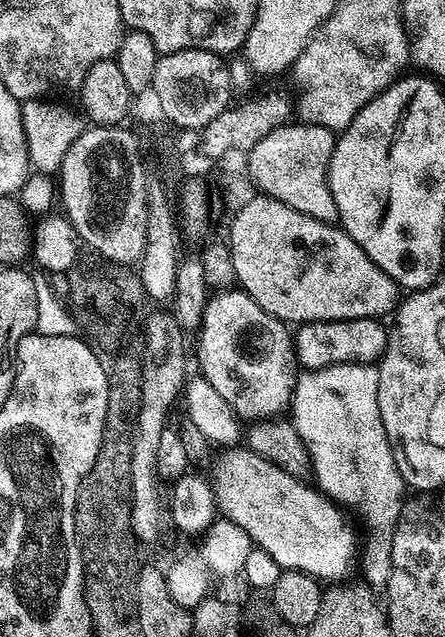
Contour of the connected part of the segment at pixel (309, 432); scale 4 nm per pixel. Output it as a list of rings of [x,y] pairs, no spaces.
[[[339,364],[307,369],[299,373],[298,381],[294,384],[293,410],[292,424],[310,453],[312,474],[315,479],[318,477],[317,489],[338,503],[339,507],[354,506],[366,529],[366,539],[360,542],[361,577],[365,585],[375,592],[385,591],[388,576],[392,576],[392,536],[408,487],[396,468],[388,432],[384,432],[384,420],[380,420],[377,369],[366,364]]]

